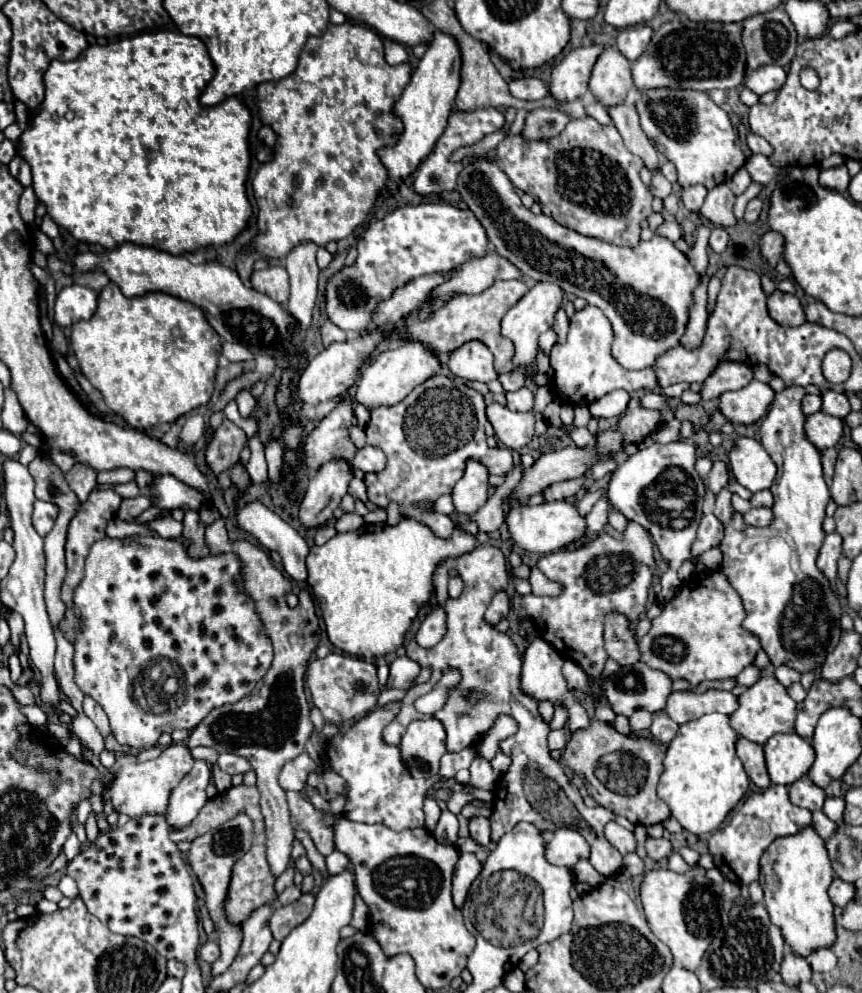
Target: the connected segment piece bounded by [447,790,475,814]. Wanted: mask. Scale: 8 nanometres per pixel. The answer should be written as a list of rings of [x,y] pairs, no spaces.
[[[457,790],[457,792],[453,792],[453,796],[451,796],[451,800],[447,802],[447,806],[449,806],[449,810],[451,810],[453,814],[459,814],[459,812],[461,812],[461,808],[463,808],[463,806],[467,806],[471,800],[475,800],[475,796],[473,796],[473,794],[463,792],[463,790]]]

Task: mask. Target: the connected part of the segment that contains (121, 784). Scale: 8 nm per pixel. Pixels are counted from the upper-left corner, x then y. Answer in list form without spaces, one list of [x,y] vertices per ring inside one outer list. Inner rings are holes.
[[[183,744],[167,746],[159,758],[147,762],[137,762],[135,756],[127,756],[127,754],[117,754],[115,758],[117,762],[111,768],[115,780],[111,784],[109,796],[115,810],[131,818],[139,818],[145,812],[165,814],[165,808],[169,806],[169,792],[173,792],[173,788],[181,782],[181,778],[193,768],[193,756],[189,748]]]

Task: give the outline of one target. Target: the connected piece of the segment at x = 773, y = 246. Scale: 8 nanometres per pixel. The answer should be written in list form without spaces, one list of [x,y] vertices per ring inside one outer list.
[[[769,230],[769,232],[763,234],[763,238],[761,238],[761,254],[769,262],[769,266],[777,266],[777,262],[781,260],[783,244],[785,244],[785,238],[779,232]]]

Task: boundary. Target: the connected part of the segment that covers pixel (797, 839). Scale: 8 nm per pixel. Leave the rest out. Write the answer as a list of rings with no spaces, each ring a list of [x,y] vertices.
[[[809,826],[801,830],[799,834],[777,838],[763,854],[761,858],[761,886],[765,892],[765,908],[769,910],[771,922],[781,928],[785,944],[791,948],[791,952],[797,952],[797,956],[809,956],[811,952],[819,948],[831,948],[837,940],[835,932],[835,918],[833,918],[833,904],[827,896],[827,888],[833,880],[833,868],[827,856],[825,842],[817,836],[817,832]]]

